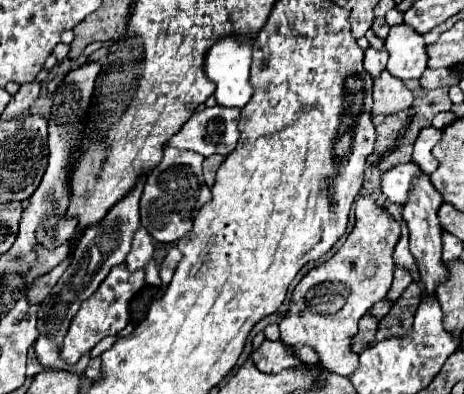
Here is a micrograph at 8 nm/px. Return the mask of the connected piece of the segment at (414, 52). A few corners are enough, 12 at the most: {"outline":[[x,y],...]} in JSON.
{"outline":[[409,25],[385,39],[387,71],[419,79],[427,69],[425,41]]}

